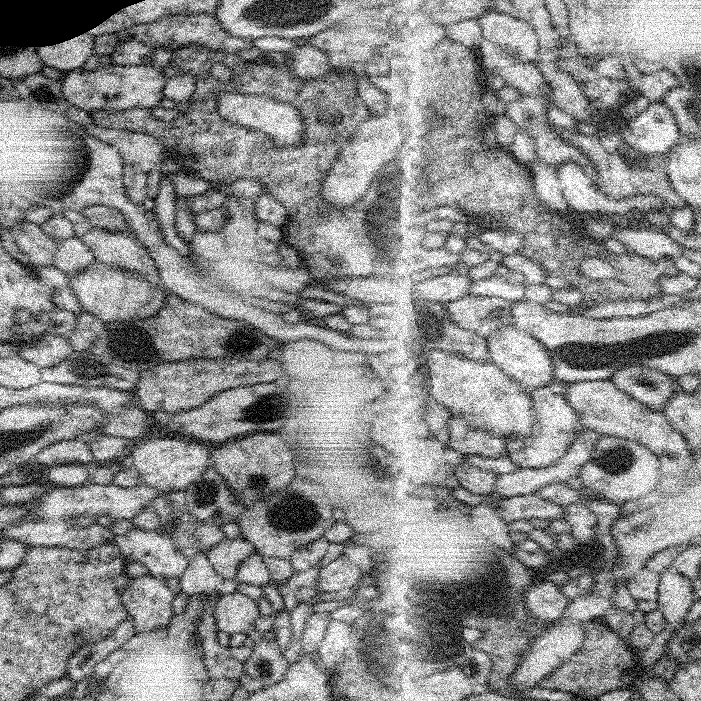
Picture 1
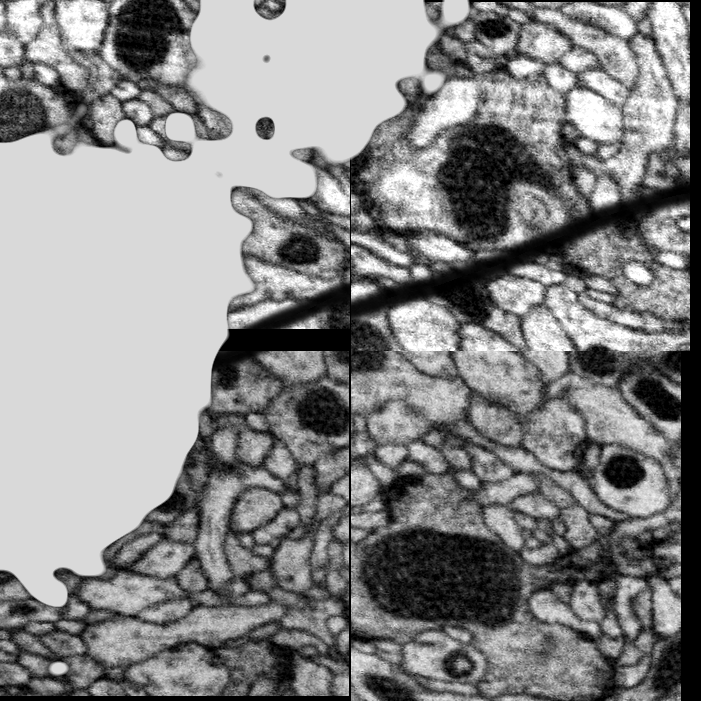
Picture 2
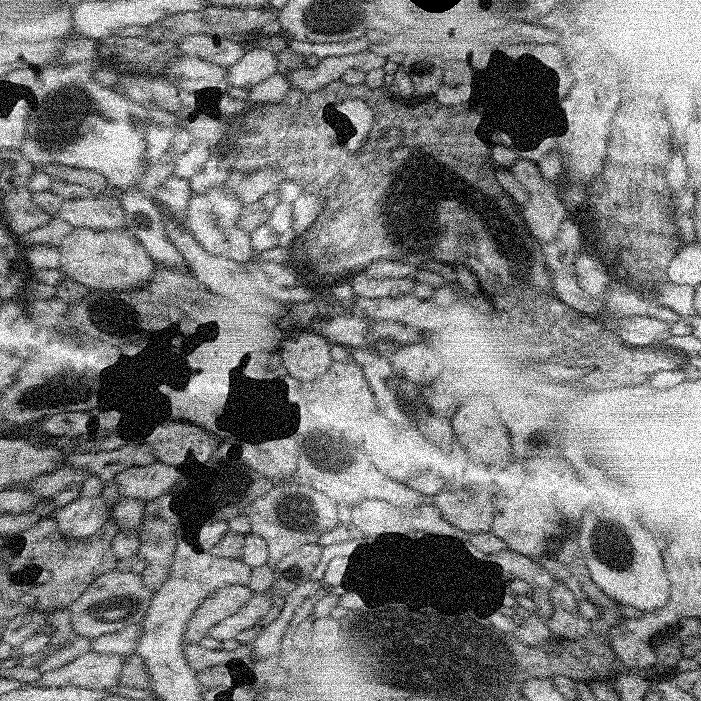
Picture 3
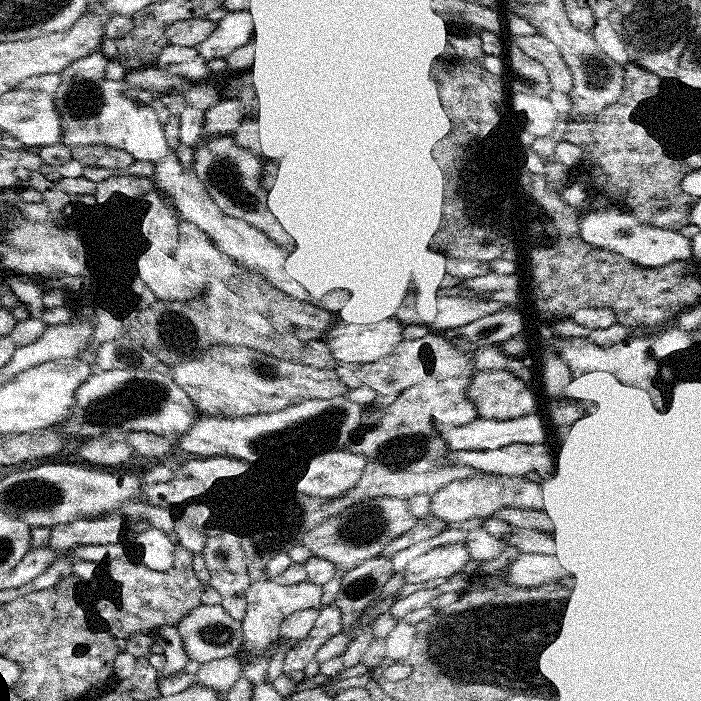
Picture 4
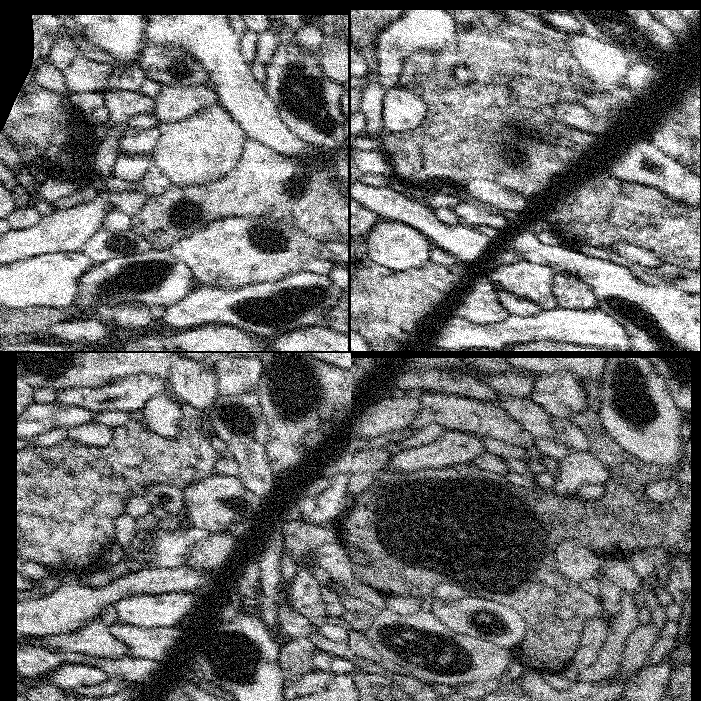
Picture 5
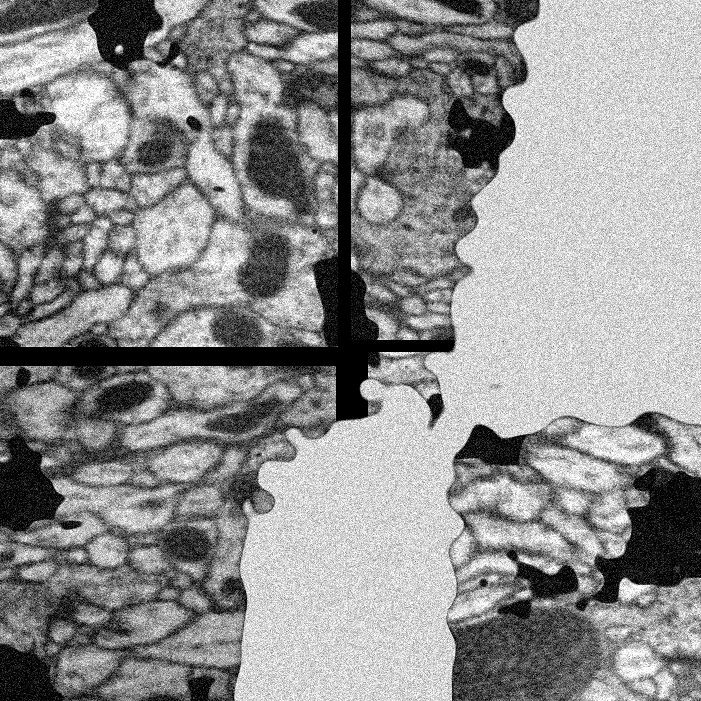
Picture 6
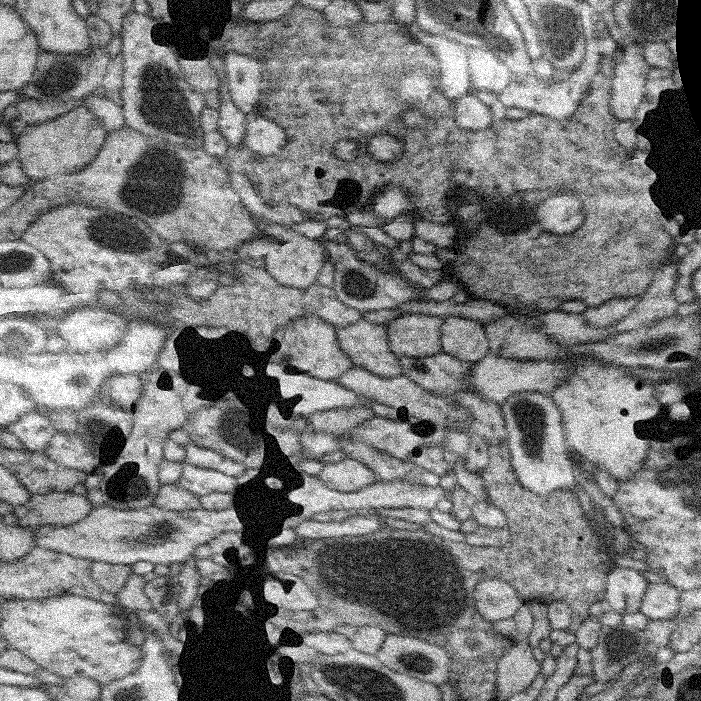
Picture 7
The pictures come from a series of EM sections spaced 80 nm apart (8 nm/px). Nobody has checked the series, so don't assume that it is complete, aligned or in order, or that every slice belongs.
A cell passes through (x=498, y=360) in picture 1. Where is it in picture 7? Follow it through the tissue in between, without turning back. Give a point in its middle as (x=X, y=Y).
(x=415, y=336)

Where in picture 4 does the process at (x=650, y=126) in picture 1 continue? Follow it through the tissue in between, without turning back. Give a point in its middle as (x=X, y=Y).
(x=700, y=184)

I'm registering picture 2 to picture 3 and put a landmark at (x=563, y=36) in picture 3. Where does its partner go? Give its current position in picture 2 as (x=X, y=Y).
(x=630, y=24)

